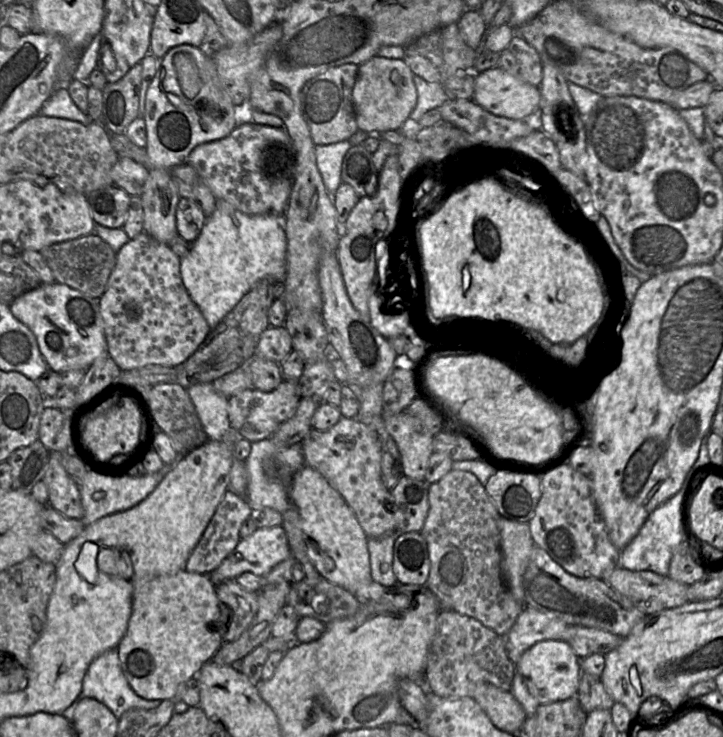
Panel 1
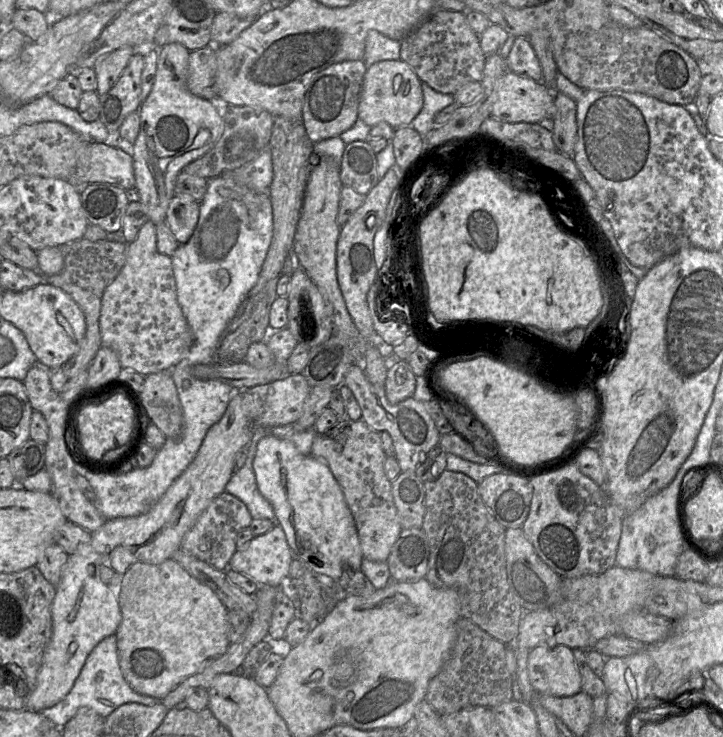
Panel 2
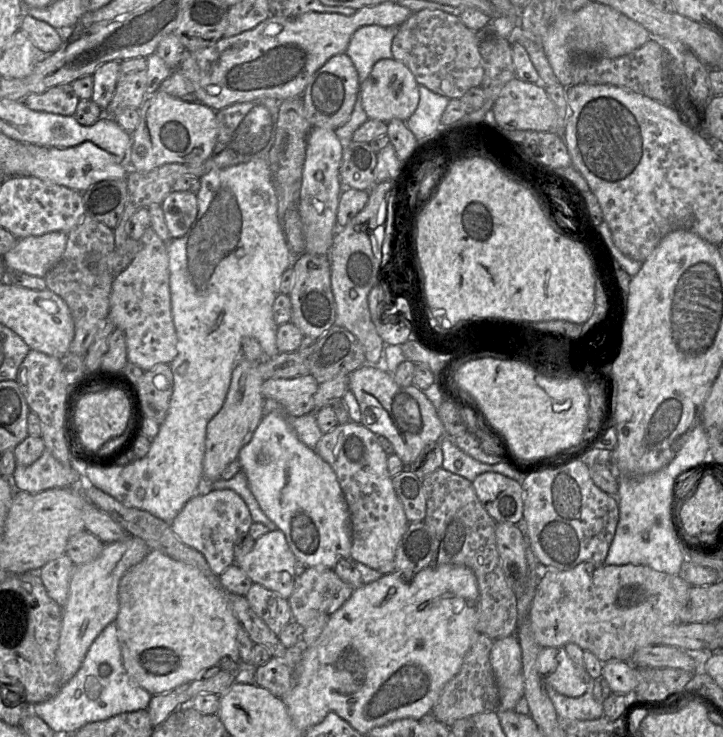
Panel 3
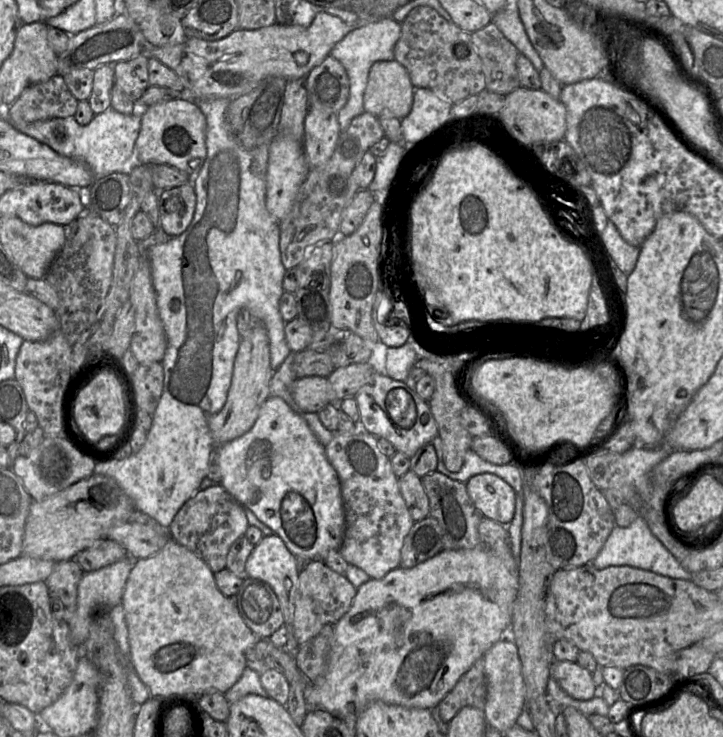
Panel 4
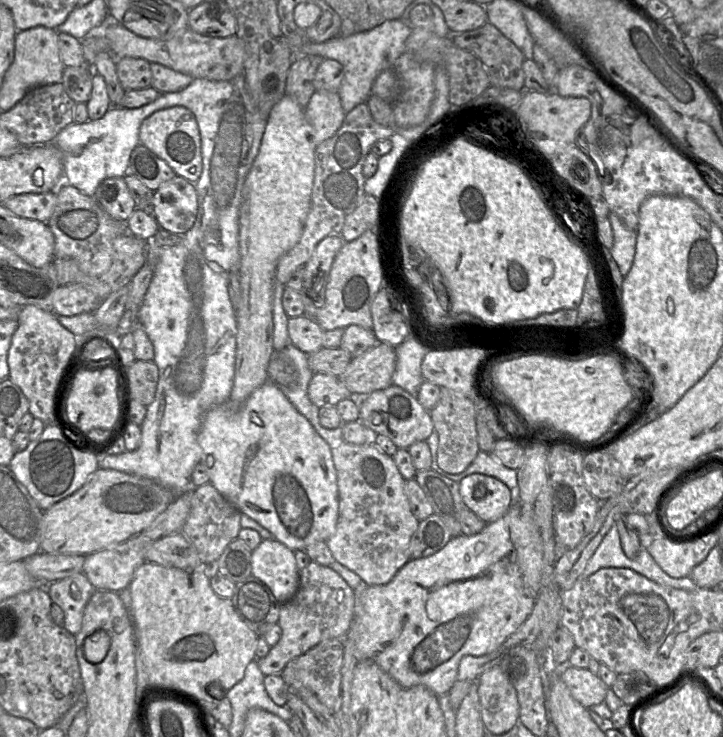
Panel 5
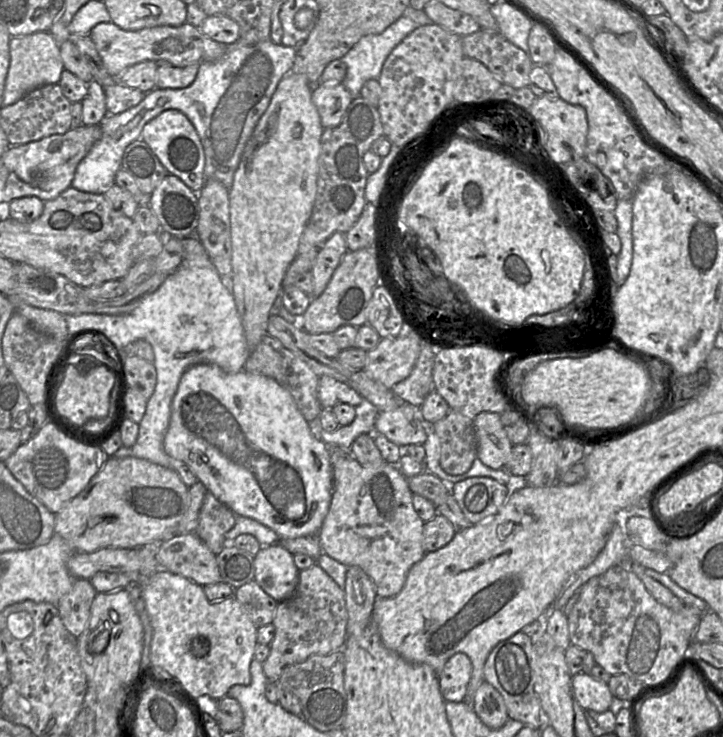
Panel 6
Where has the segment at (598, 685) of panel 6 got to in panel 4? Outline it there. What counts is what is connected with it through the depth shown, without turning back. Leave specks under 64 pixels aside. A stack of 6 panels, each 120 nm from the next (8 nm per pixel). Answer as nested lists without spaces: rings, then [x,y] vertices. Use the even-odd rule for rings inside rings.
[[[553,660],[550,677],[553,677],[569,696],[577,700],[590,700],[599,692],[592,673],[577,662]]]

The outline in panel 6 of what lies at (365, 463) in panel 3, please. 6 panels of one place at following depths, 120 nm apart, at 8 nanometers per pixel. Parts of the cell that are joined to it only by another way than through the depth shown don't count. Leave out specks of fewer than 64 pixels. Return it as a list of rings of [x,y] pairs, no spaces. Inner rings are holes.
[[[349,451],[349,456],[338,458],[333,465],[333,491],[329,512],[318,532],[318,541],[323,553],[346,566],[359,566],[373,580],[377,597],[389,598],[397,595],[403,588],[410,568],[426,554],[423,548],[424,521],[418,516],[413,507],[413,493],[411,492],[407,478],[403,475],[398,465],[384,462],[380,466],[364,466],[359,463]]]

